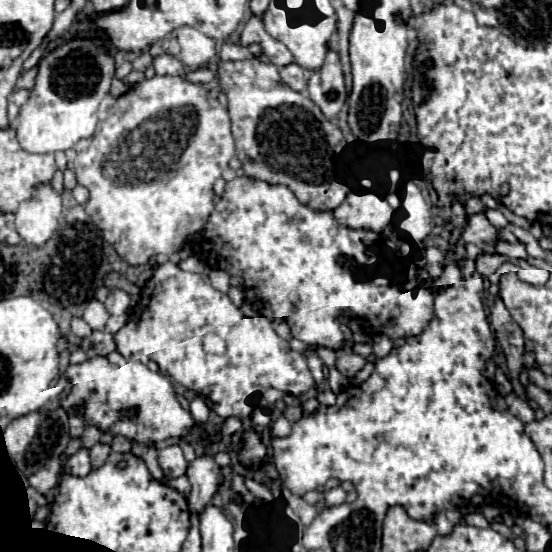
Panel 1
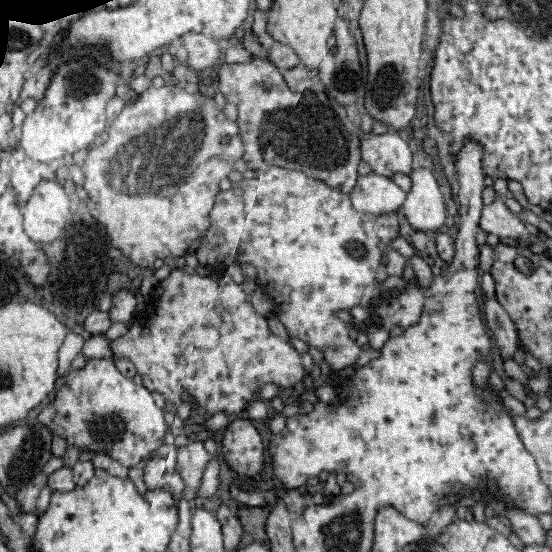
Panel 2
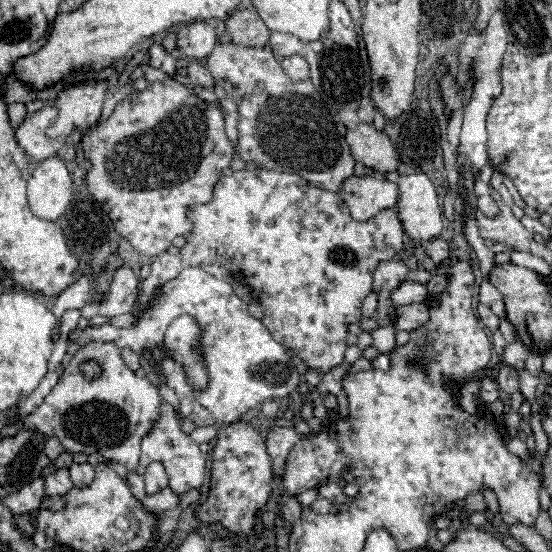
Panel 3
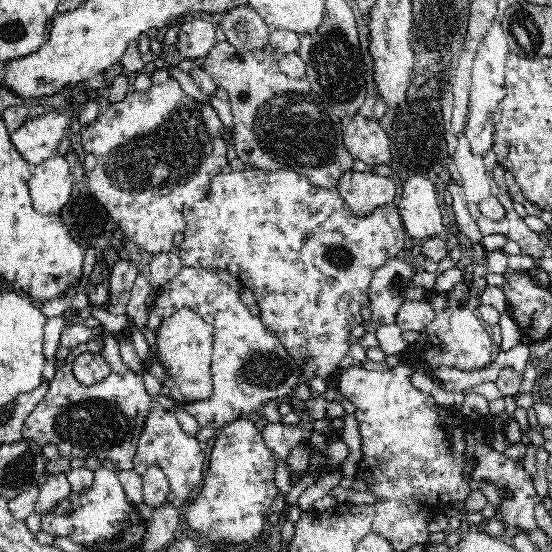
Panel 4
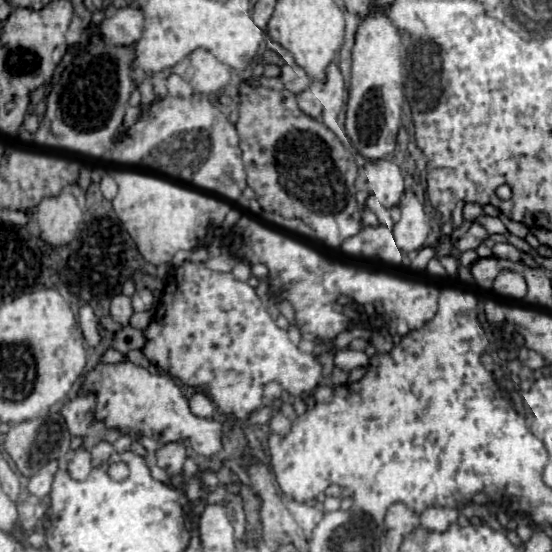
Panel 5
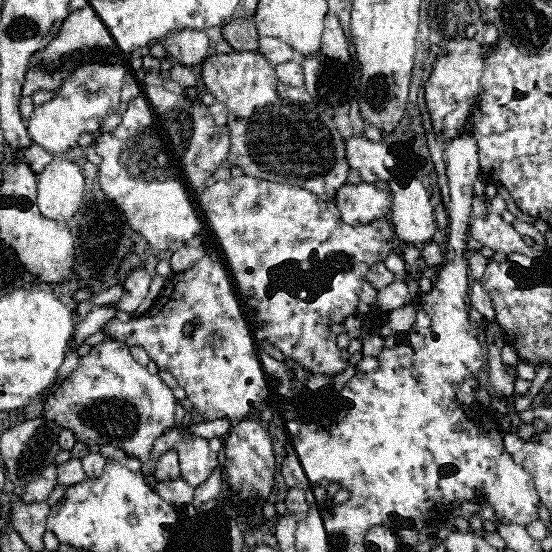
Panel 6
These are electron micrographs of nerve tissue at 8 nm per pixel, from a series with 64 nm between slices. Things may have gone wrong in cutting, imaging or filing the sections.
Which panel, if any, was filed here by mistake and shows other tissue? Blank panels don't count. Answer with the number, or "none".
none

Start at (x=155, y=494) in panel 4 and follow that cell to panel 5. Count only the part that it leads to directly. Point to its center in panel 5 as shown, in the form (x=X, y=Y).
(x=171, y=457)

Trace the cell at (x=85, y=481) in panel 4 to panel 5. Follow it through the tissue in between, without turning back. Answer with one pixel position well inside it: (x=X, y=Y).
(x=99, y=454)

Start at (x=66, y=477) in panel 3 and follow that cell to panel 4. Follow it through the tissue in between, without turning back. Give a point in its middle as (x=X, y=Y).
(x=57, y=488)

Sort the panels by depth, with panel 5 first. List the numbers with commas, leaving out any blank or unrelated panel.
5, 1, 2, 6, 3, 4

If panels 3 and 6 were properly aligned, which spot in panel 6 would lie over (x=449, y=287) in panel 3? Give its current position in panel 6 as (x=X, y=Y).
(x=442, y=291)

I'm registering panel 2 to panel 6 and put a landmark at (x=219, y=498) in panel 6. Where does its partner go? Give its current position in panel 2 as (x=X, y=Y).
(x=213, y=494)

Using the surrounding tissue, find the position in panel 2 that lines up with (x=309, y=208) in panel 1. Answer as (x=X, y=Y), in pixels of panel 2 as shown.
(x=323, y=197)

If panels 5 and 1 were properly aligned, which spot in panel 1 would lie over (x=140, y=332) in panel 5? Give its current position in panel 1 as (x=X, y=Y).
(x=119, y=336)

